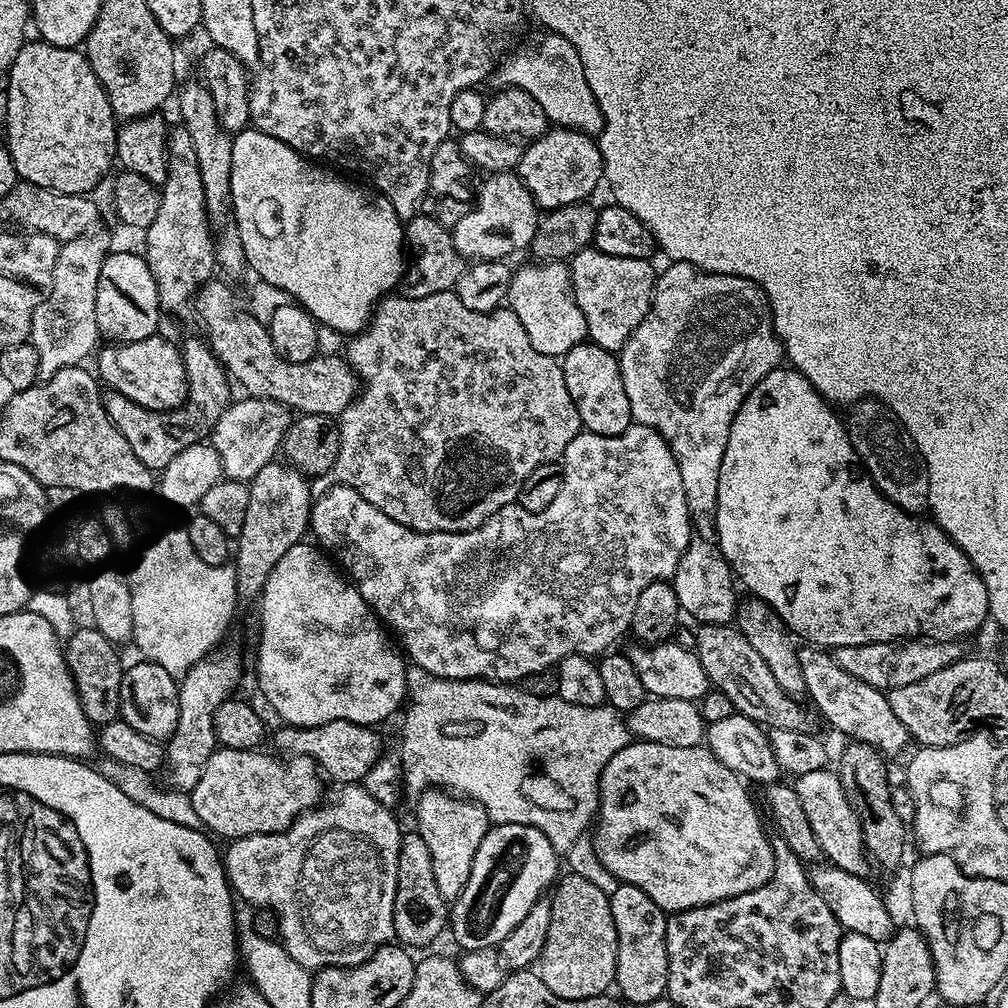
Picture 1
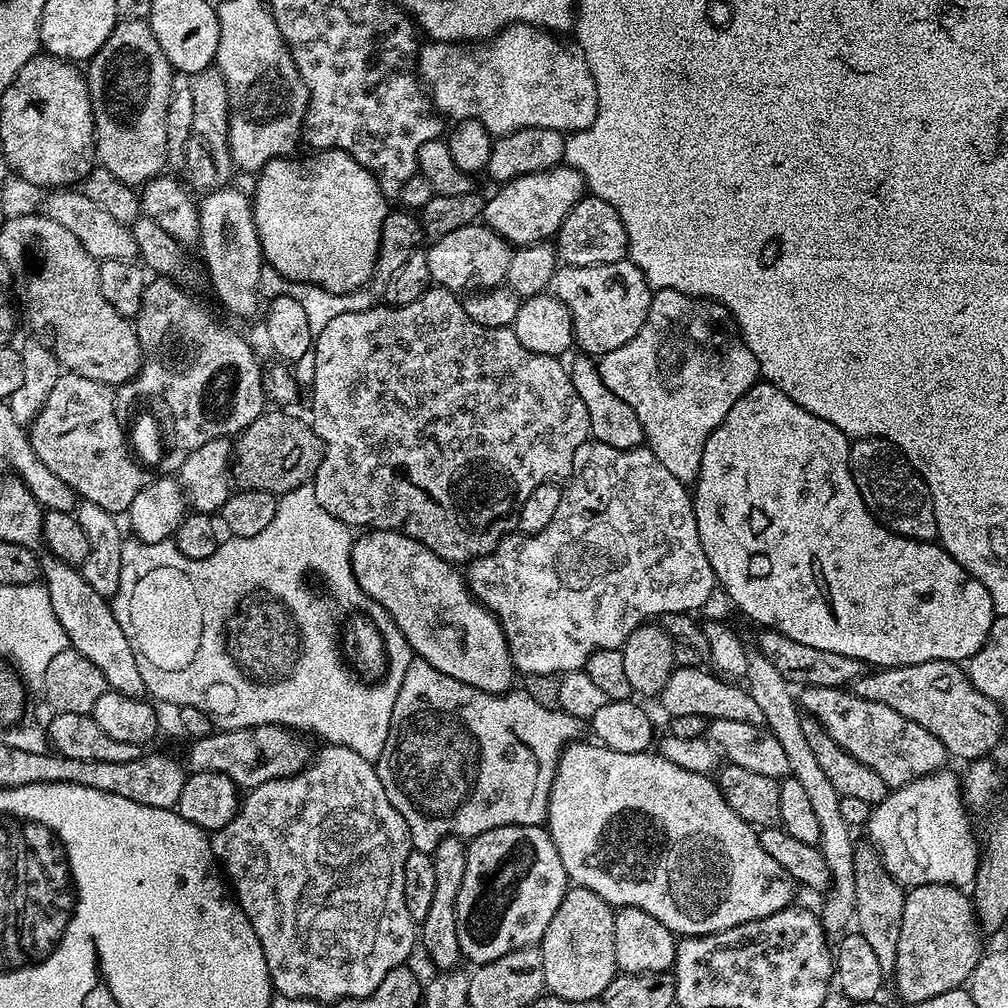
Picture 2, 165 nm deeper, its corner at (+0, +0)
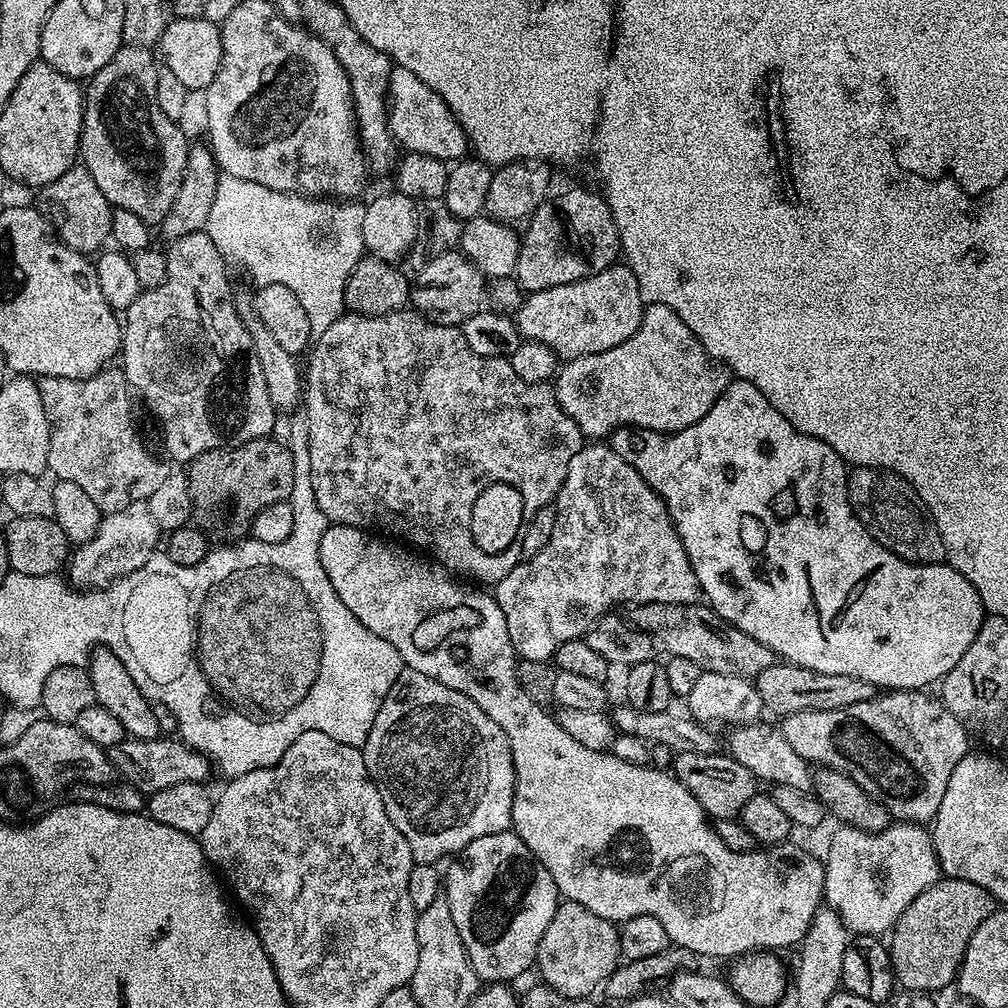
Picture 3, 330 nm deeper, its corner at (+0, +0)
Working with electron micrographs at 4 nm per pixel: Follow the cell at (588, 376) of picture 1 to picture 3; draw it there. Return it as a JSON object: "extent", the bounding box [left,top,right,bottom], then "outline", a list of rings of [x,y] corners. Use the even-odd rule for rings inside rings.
{"extent":[610,379,986,690],"outline":[[[729,379],[728,385],[714,402],[714,406],[705,416],[698,418],[694,426],[686,426],[681,432],[655,432],[649,428],[633,428],[625,426],[615,428],[610,437],[610,447],[618,458],[630,462],[638,474],[657,494],[668,508],[672,525],[676,527],[678,538],[682,538],[682,546],[690,558],[690,566],[700,583],[700,591],[708,607],[719,614],[723,620],[730,622],[742,634],[750,634],[762,642],[762,646],[770,646],[777,657],[789,664],[797,664],[806,670],[818,670],[818,674],[850,674],[850,678],[862,678],[864,682],[875,684],[882,690],[924,690],[943,680],[945,674],[954,670],[958,658],[966,654],[970,642],[974,642],[974,634],[984,624],[986,615],[982,606],[982,598],[978,598],[978,590],[966,582],[958,570],[954,570],[947,562],[943,564],[912,564],[909,560],[898,558],[886,546],[876,543],[862,526],[850,506],[847,484],[849,465],[833,448],[826,446],[813,436],[802,434],[770,402],[766,402],[766,394],[745,380]]]}

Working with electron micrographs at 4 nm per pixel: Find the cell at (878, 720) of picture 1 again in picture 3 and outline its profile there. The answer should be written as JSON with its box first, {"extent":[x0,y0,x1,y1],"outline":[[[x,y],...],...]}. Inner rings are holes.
{"extent":[778,690,970,826],"outline":[[[888,690],[866,702],[854,702],[854,706],[846,706],[842,710],[802,710],[798,714],[790,714],[779,721],[778,727],[786,738],[786,742],[790,742],[790,747],[803,760],[808,761],[809,765],[833,768],[846,774],[854,782],[858,782],[858,786],[862,786],[862,790],[866,790],[866,794],[870,794],[870,798],[874,798],[882,806],[886,806],[893,821],[924,826],[938,814],[938,806],[942,806],[942,798],[946,795],[946,785],[950,782],[950,774],[954,774],[954,766],[958,766],[958,762],[962,762],[962,758],[970,751],[968,729],[962,726],[962,722],[958,718],[954,718],[954,714],[950,714],[948,707],[935,695],[932,697],[927,696],[928,694],[924,690]]]}

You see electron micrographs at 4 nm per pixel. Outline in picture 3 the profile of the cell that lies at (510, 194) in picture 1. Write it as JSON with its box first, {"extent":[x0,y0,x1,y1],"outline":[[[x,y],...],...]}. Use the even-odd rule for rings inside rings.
{"extent":[410,250,486,325],"outline":[[[459,250],[438,254],[419,269],[410,288],[410,300],[415,311],[435,324],[461,325],[466,318],[485,307],[486,277]]]}

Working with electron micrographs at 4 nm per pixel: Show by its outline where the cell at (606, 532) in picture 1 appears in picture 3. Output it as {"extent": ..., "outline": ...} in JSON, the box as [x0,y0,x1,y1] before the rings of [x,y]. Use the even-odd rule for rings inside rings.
{"extent":[494,442,701,661],"outline":[[[592,442],[580,448],[574,458],[570,458],[570,470],[566,474],[566,482],[560,487],[560,493],[556,495],[554,501],[556,510],[556,521],[554,522],[554,534],[550,534],[550,542],[538,550],[538,554],[527,557],[523,562],[516,564],[506,578],[502,578],[494,585],[494,595],[502,614],[506,614],[506,626],[510,630],[510,642],[516,648],[517,657],[525,660],[547,660],[551,661],[556,655],[558,646],[562,642],[579,640],[587,633],[588,629],[595,624],[599,616],[607,616],[613,611],[615,604],[649,604],[650,602],[670,602],[671,604],[695,604],[701,599],[700,583],[690,566],[690,558],[682,546],[682,538],[678,538],[676,527],[672,525],[672,519],[668,513],[668,508],[649,484],[644,481],[642,474],[630,466],[607,443]]]}

